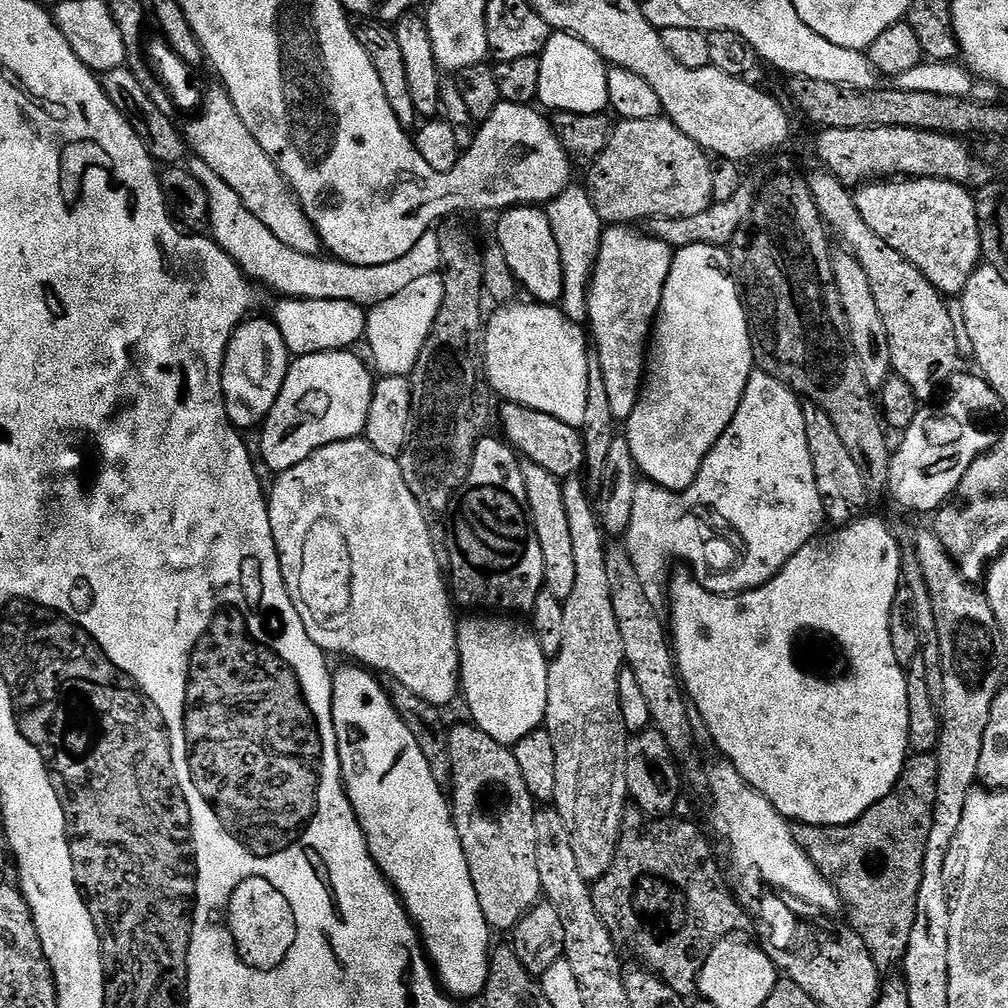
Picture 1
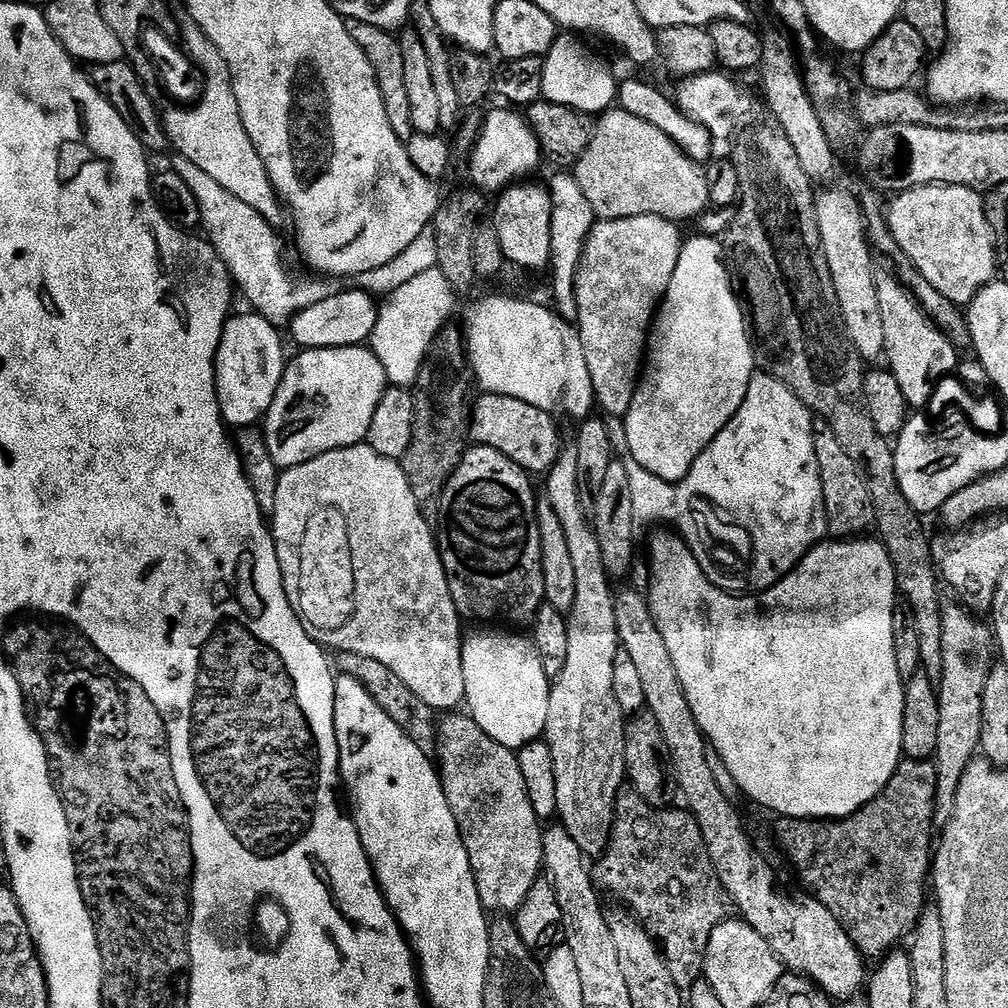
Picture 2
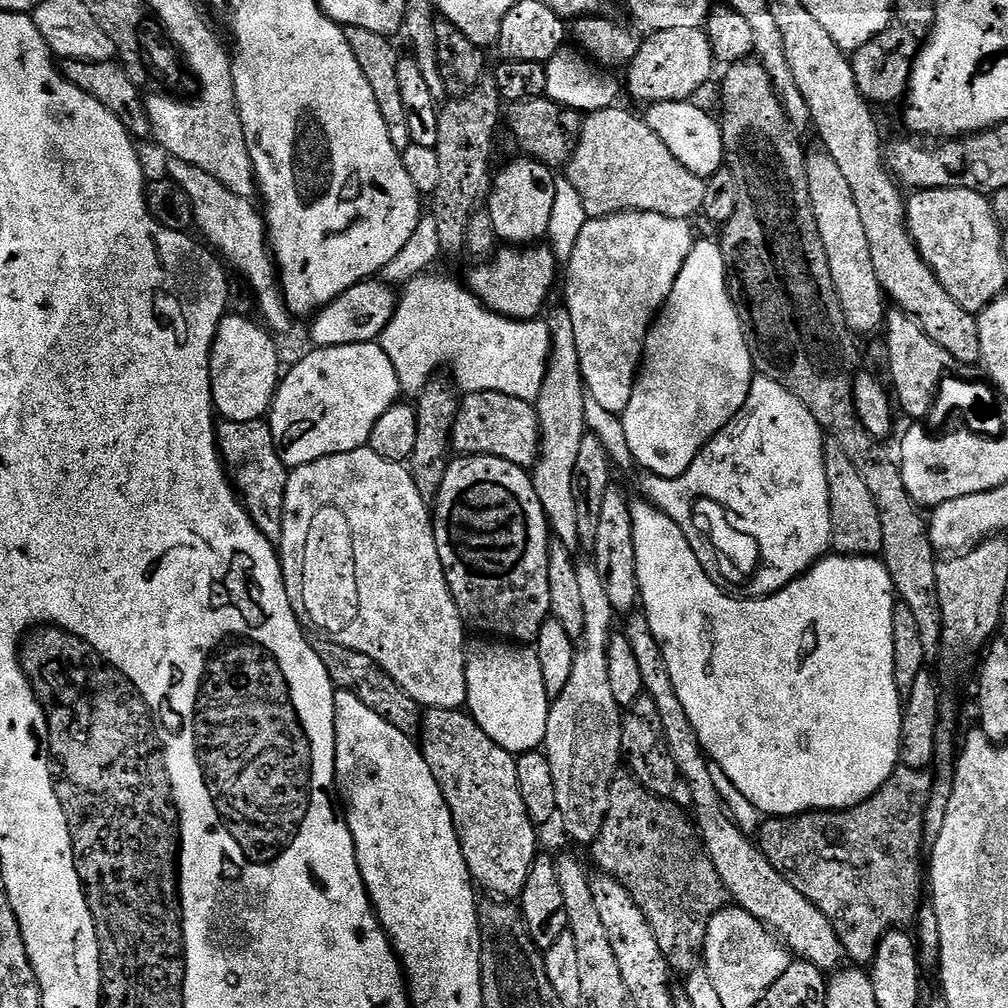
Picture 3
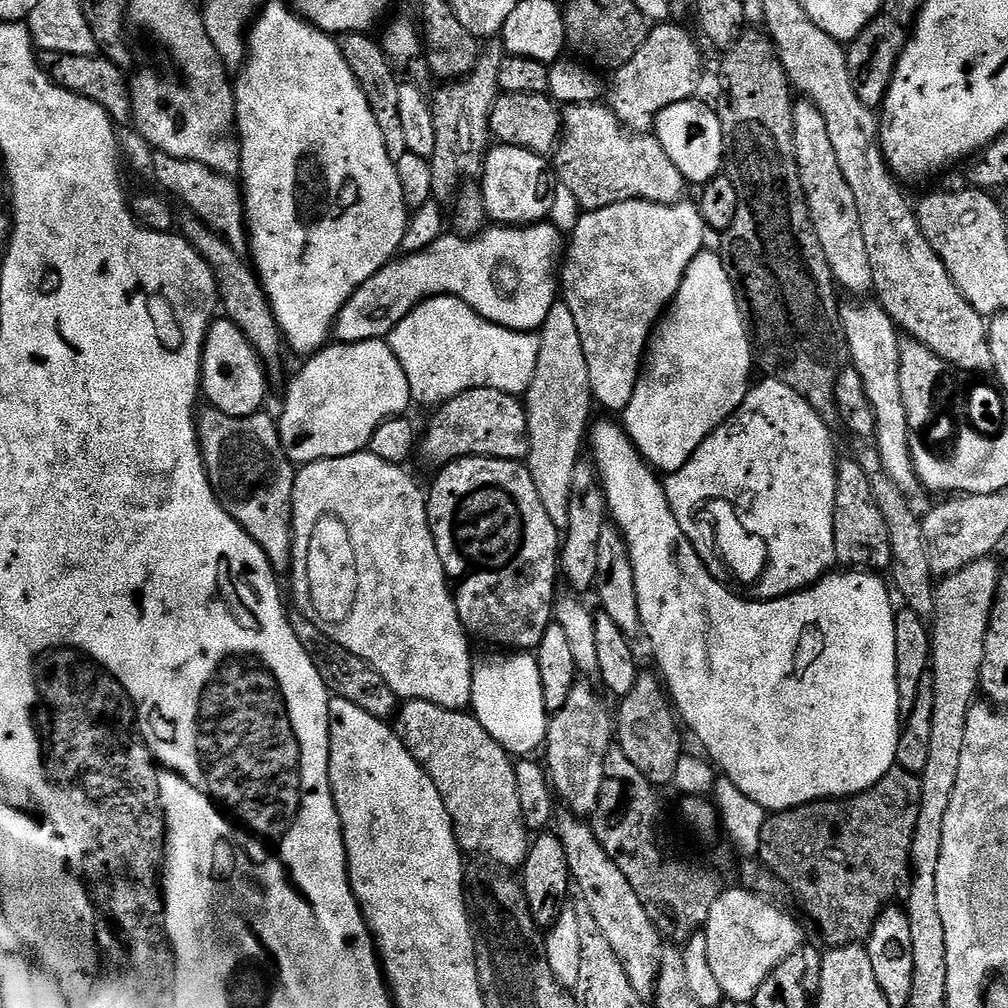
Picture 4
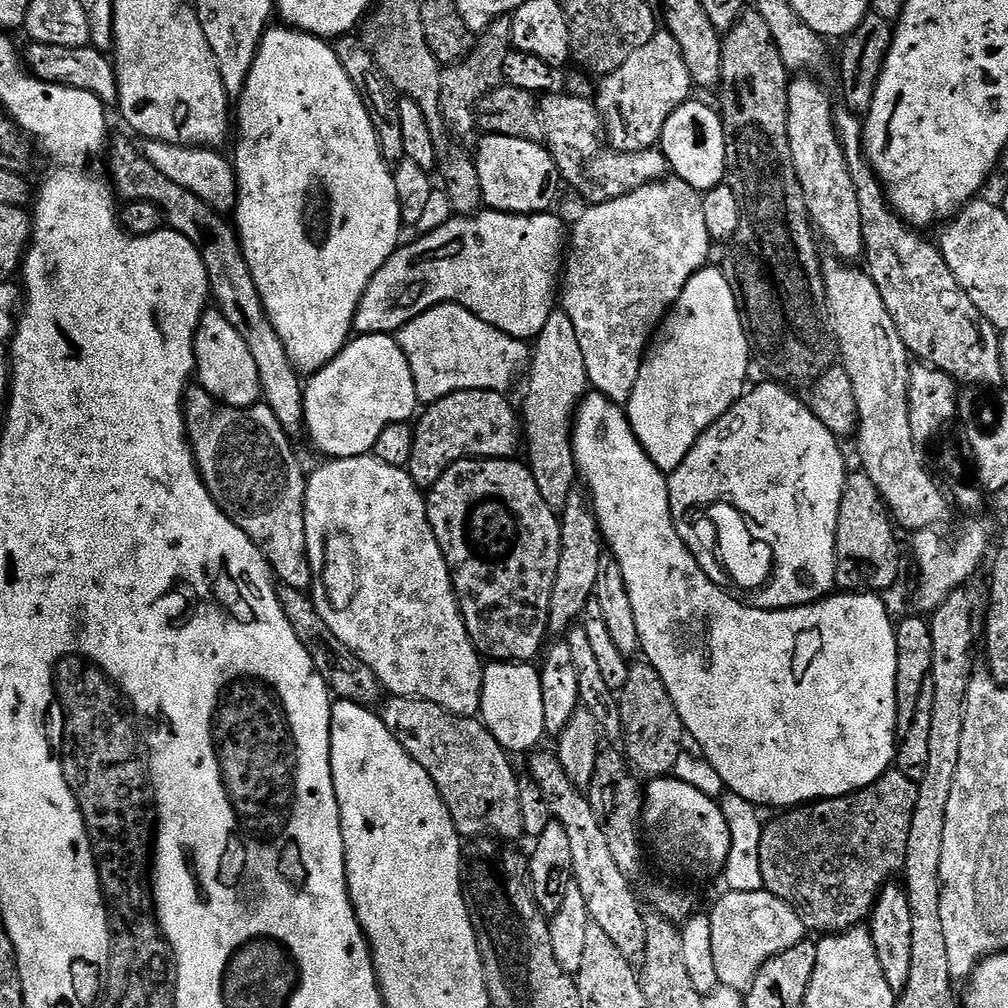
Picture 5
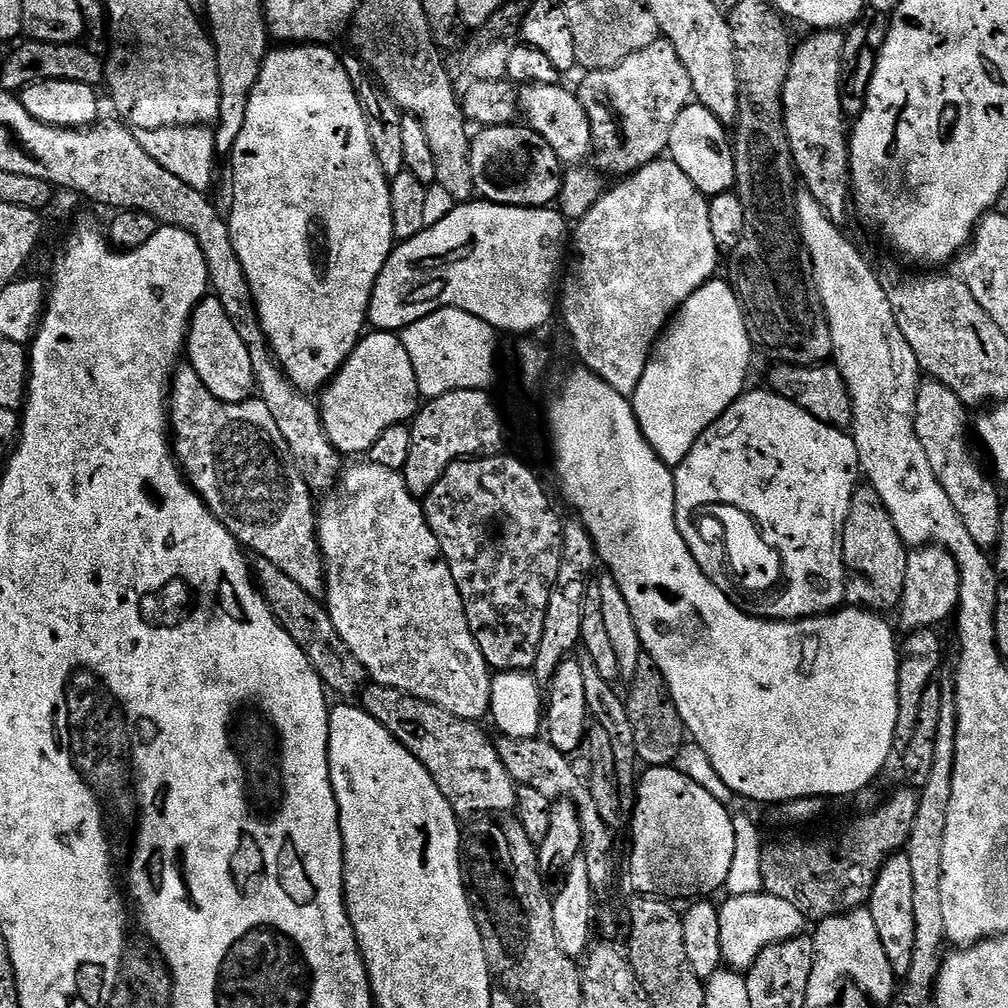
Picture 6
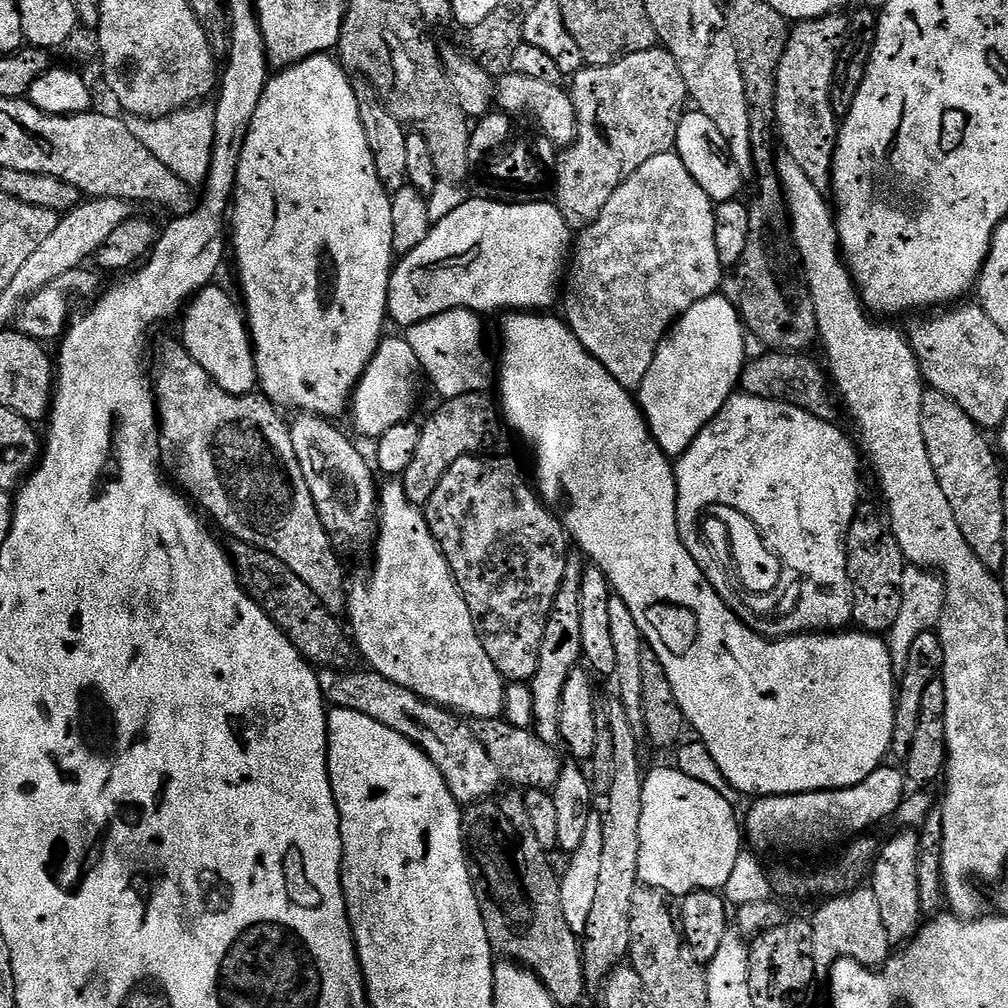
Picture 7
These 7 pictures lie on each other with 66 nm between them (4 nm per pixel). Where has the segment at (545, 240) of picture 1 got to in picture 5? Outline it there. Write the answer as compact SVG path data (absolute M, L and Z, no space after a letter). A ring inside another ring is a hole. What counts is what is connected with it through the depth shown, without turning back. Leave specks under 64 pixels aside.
M484 134L479 138L480 145L474 151L474 159L478 179L482 181L485 205L491 211L509 212L515 216L537 216L539 212L552 212L562 192L562 181L558 166L547 147L534 140L510 138L506 134ZM536 168L540 168L540 180L532 180L532 184L544 184L544 188L556 196L548 196L548 200L544 200L544 188L524 188L524 176L536 176ZM532 192L536 192L536 200L532 200Z

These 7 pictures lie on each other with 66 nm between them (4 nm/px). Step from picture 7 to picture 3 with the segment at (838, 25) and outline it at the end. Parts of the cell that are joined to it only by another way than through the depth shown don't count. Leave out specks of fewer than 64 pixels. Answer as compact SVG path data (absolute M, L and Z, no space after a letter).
M823 150L809 151L806 156L806 182L810 190L810 202L814 210L814 218L818 222L818 234L822 238L822 246L826 250L826 262L830 262L830 278L834 278L834 290L838 294L838 302L842 306L842 314L848 323L848 329L857 337L863 338L876 332L886 324L886 297L878 282L878 274L874 274L874 261L870 258L870 241L866 238L866 229L862 227L862 214L858 214L858 205L854 203L854 194L838 170L838 162L830 158Z

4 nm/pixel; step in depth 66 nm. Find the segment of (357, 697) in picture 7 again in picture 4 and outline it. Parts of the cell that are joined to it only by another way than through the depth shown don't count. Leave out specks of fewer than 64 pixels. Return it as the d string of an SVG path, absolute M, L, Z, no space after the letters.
M406 700L399 705L398 711L394 717L394 731L396 735L400 737L401 742L406 746L406 750L409 754L420 763L422 770L426 770L426 774L430 774L434 786L438 786L438 794L442 794L444 805L452 819L452 827L456 829L456 842L460 846L461 853L469 854L468 852L473 852L476 856L485 856L485 858L492 863L489 865L495 866L500 870L523 869L530 847L530 833L526 826L526 822L522 818L522 805L518 803L518 782L514 778L516 765L513 757L508 751L506 751L506 749L504 749L494 738L490 738L490 734L476 721L475 715L469 714L464 710L443 708L434 702L426 702L425 700Z

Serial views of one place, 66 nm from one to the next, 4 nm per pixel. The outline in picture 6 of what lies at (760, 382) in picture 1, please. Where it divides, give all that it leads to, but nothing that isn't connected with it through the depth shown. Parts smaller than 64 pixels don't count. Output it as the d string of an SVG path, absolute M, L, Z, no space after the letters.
M763 390L764 392L745 391L744 395L740 396L734 403L730 405L712 423L705 432L698 438L698 442L694 442L694 446L690 450L690 454L681 464L675 465L674 475L674 502L676 503L676 521L678 522L678 534L682 534L682 538L686 542L686 546L690 546L690 554L694 554L694 562L698 562L698 566L702 566L702 574L706 574L706 578L710 578L710 582L714 582L720 588L725 585L725 579L722 578L722 573L719 570L717 555L708 548L707 544L700 539L700 536L690 530L689 513L696 505L706 504L706 502L716 502L716 506L722 508L732 508L732 510L746 510L751 513L755 520L762 525L763 533L770 538L770 541L775 543L775 549L781 555L781 560L786 562L787 580L791 580L789 589L779 593L772 601L769 601L766 609L761 613L765 619L779 620L803 620L806 616L822 616L831 614L845 603L844 581L846 573L844 571L844 555L842 554L842 530L846 522L846 514L850 510L850 502L858 487L858 481L861 479L860 459L858 458L858 450L853 442L851 435L843 428L835 428L826 422L822 422L818 418L814 418L814 414L810 414L802 406L798 406L794 402L790 402L786 398L777 396L771 390Z

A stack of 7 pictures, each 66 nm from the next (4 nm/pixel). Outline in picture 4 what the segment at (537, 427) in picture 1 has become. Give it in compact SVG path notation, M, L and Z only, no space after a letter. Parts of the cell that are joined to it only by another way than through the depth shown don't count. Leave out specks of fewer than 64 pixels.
M492 387L475 388L466 391L454 398L445 401L435 412L426 434L418 444L418 460L430 469L437 472L450 463L468 456L492 456L496 460L523 461L528 455L528 423L523 401L506 391L494 390Z

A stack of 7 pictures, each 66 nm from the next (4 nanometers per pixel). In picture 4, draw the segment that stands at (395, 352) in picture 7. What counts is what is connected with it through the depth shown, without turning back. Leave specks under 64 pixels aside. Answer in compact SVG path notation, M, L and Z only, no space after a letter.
M367 340L357 344L336 342L321 348L305 360L308 361L304 369L288 384L284 409L278 415L280 441L288 457L297 466L365 451L372 441L374 430L378 430L382 422L391 420L393 416L404 416L407 408L413 407L406 370L402 370L394 350L384 340Z

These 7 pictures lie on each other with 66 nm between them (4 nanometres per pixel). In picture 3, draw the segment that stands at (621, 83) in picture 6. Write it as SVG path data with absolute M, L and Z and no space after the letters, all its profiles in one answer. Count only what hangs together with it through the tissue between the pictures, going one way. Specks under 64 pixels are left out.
M683 28L682 30L662 30L653 32L641 43L636 57L626 69L626 92L636 100L641 100L644 106L657 104L658 102L674 102L675 100L691 101L692 96L712 76L714 59L711 50L711 40L704 28Z

